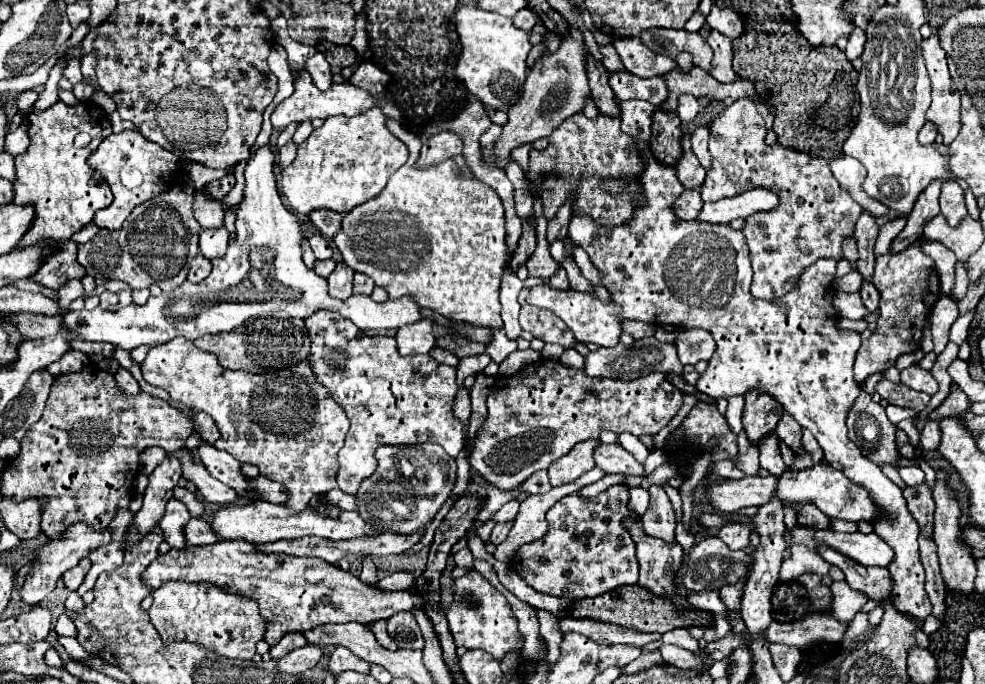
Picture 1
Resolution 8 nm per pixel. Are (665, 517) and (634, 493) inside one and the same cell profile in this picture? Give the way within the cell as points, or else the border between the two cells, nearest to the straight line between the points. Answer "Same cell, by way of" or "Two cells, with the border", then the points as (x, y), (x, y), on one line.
Two cells, with the border (640, 517), (643, 517), (645, 515), (645, 512), (647, 512), (650, 504), (650, 494), (648, 490)

